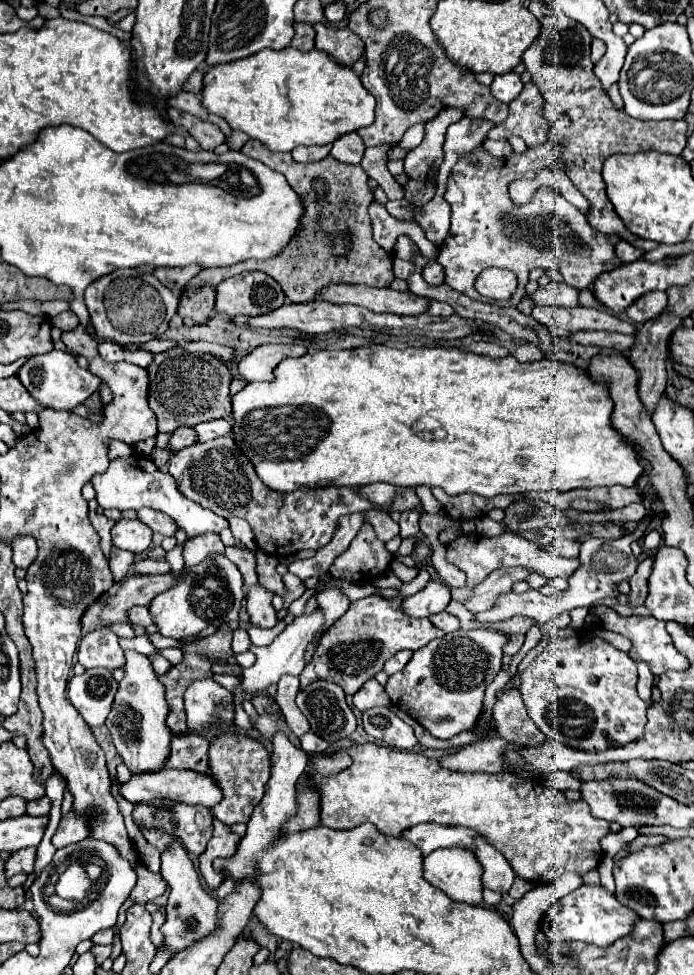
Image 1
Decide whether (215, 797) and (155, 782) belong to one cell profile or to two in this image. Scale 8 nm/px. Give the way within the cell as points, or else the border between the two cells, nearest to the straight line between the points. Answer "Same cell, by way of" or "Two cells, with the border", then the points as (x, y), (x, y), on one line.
Same cell, by way of (185, 786)

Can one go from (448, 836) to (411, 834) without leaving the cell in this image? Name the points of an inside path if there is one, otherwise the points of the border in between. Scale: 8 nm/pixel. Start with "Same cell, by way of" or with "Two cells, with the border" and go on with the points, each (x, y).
Same cell, by way of (430, 833)

